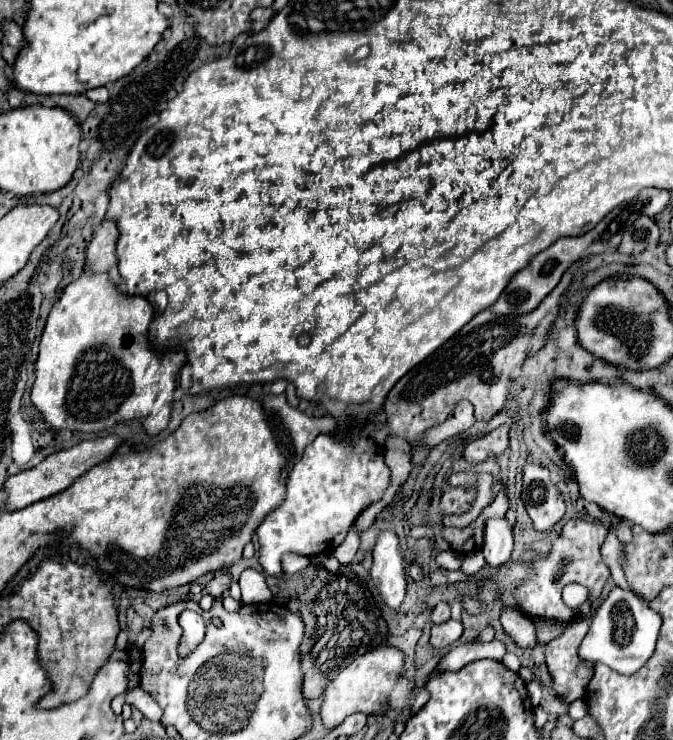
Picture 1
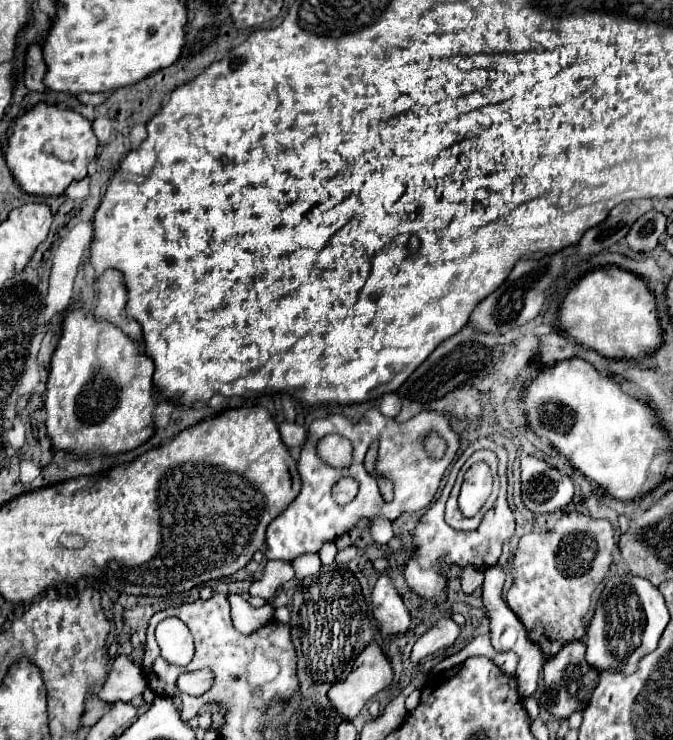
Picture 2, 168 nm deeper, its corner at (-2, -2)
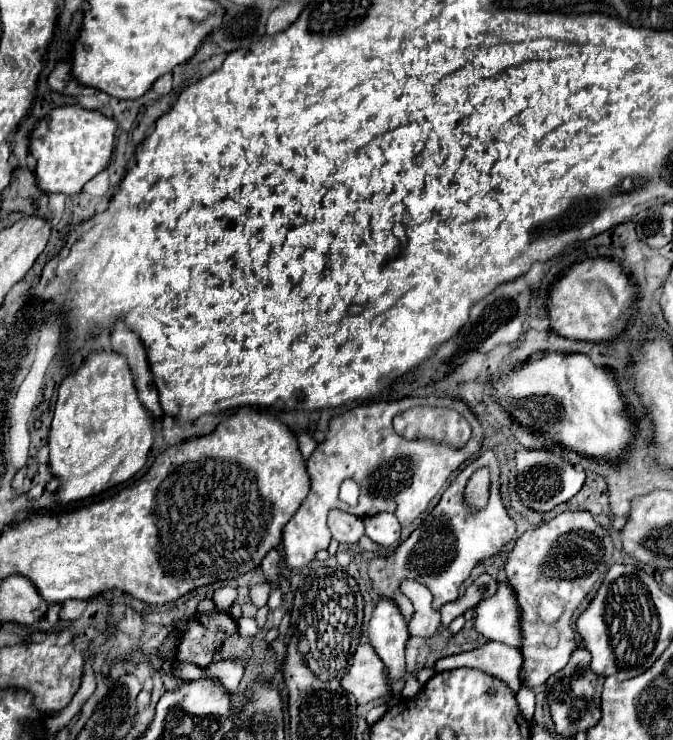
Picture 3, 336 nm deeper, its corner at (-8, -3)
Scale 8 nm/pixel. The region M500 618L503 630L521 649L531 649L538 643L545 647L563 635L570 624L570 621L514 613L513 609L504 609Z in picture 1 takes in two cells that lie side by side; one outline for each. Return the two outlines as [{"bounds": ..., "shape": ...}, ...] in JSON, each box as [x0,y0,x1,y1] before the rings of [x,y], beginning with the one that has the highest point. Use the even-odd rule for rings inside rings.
[{"bounds":[500,609,538,649],"shape":[[[504,609],[500,617],[501,626],[519,648],[531,649],[538,644],[533,624],[523,613]]]},{"bounds":[527,616,570,646],"shape":[[[527,616],[530,624],[534,626],[536,632],[536,640],[541,646],[546,646],[552,640],[563,635],[565,630],[569,628],[570,621],[562,621],[555,619],[540,618],[535,616]]]}]

